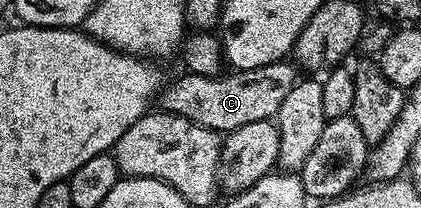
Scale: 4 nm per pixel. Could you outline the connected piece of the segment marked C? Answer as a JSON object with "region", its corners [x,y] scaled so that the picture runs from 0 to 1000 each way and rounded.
{"region":[[[672,284],[596,337],[553,337],[542,351],[546,365],[430,356],[404,423],[399,409],[380,447],[378,519],[385,538],[425,548],[518,644],[542,644],[596,587],[648,577],[682,452],[691,452],[691,413],[705,404],[710,346],[703,341],[708,332],[684,284]]]}

